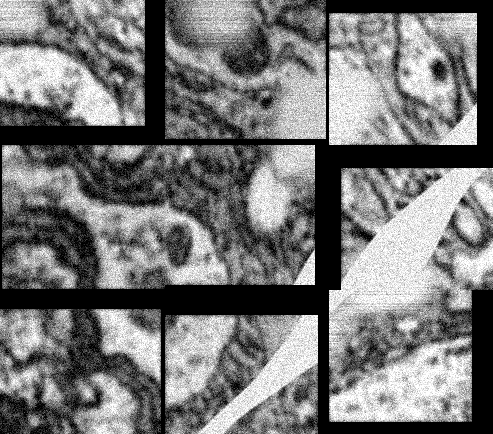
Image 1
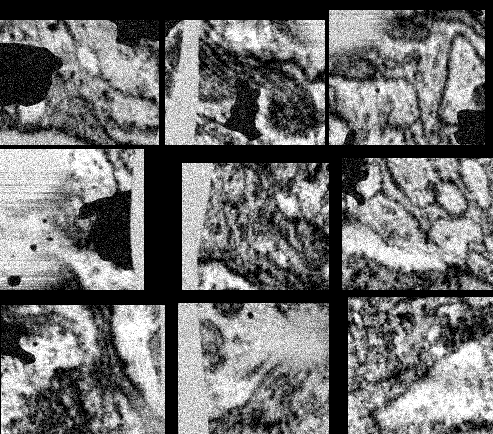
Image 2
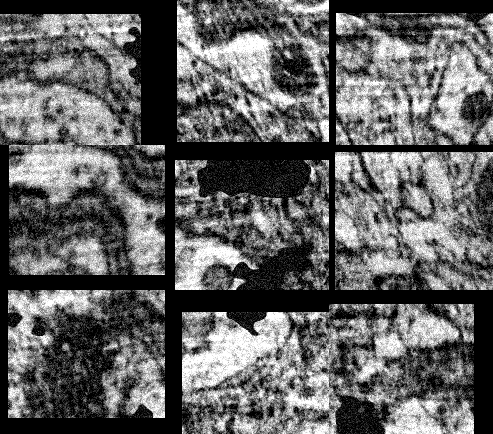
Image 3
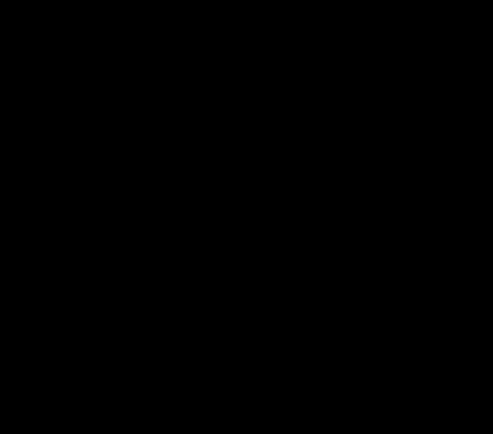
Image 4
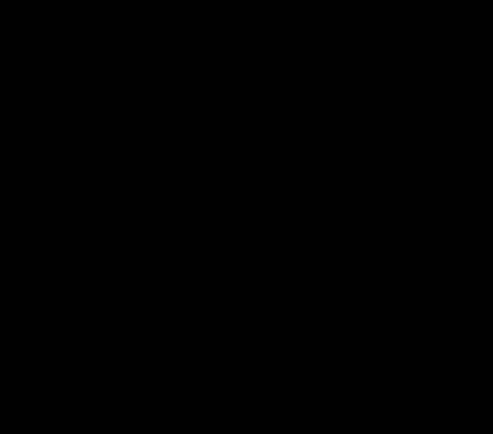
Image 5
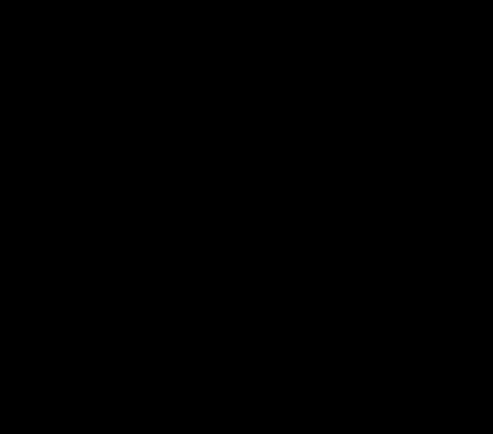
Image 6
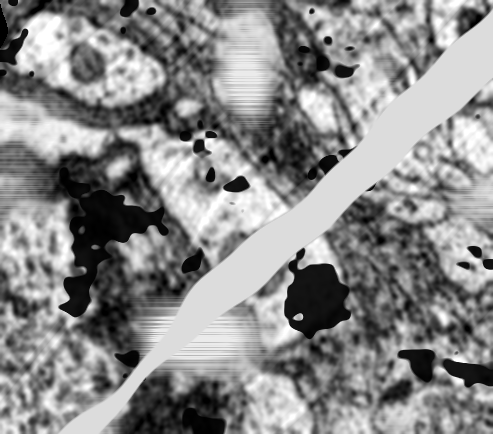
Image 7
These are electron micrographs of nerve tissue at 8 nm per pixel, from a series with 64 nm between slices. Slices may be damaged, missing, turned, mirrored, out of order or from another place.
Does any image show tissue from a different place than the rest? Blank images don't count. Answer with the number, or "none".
none

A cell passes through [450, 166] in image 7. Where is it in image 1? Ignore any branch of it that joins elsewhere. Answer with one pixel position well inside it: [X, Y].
[468, 223]

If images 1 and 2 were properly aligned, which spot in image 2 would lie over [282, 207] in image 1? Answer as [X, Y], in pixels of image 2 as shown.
[352, 280]

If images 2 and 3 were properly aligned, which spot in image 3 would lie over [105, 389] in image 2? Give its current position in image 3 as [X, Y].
[113, 341]

